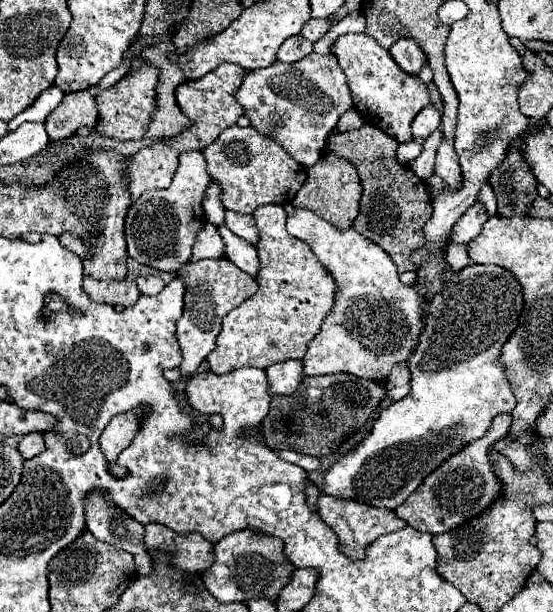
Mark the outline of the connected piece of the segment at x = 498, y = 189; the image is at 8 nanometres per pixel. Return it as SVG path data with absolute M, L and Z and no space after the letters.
M515 145L509 147L503 163L491 171L489 185L497 197L497 211L503 217L527 215L527 207L537 197L535 175Z

